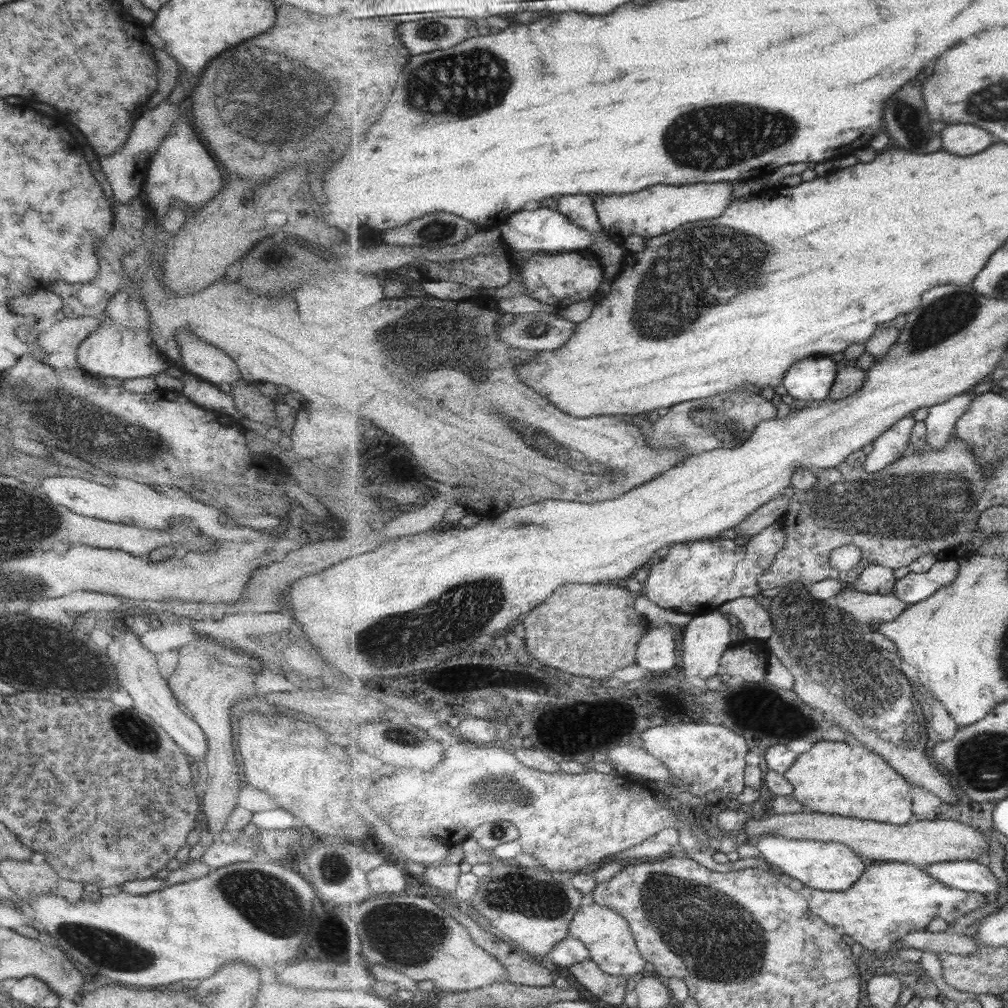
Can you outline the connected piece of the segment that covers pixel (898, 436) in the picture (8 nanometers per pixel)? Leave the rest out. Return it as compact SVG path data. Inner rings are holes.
M913 416L903 418L885 434L876 438L872 442L873 450L868 454L864 464L865 472L869 474L879 472L903 458L908 452L911 430L915 428L915 424L917 422Z

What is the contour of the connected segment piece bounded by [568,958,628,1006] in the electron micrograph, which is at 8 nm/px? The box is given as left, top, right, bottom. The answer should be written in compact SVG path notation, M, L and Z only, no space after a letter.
M591 958L585 962L573 964L568 967L570 974L576 977L576 980L599 996L601 1000L609 1004L623 1004L625 994L627 994L627 976L611 976L601 970L601 967Z

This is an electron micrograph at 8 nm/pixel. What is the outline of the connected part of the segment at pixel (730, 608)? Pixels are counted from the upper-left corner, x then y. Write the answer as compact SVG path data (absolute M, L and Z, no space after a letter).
M743 597L722 604L723 614L731 614L739 619L747 639L769 641L775 633L774 623L769 610L755 602L755 597Z

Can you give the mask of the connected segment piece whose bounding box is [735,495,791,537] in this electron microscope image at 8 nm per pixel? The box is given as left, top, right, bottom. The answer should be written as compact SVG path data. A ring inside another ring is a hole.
M781 495L771 502L764 504L752 516L746 518L738 526L735 534L748 535L750 537L759 534L768 526L775 524L777 521L781 521L789 508L791 508L791 498Z

